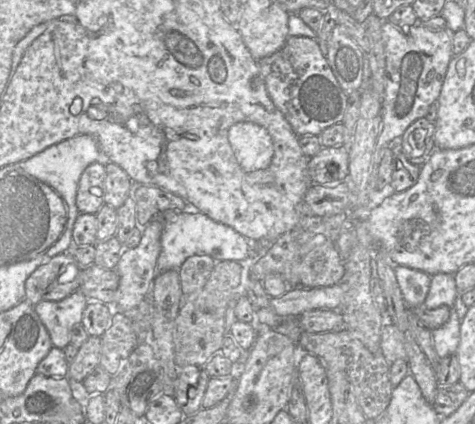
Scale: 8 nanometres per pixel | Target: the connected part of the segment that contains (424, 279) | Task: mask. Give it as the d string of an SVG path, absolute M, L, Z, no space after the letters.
M394 265L394 272L406 305L409 308L422 306L430 288L431 276L402 265Z

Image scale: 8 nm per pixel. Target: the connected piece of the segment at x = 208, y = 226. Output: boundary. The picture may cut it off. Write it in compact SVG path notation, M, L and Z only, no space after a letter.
M187 208L182 211L164 212L161 234L161 251L156 264L156 275L167 270L178 270L183 262L196 254L207 254L216 262L240 261L250 255L250 241L232 227L217 222L206 214Z

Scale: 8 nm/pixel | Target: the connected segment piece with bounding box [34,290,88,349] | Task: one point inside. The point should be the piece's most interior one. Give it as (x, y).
(59, 317)

